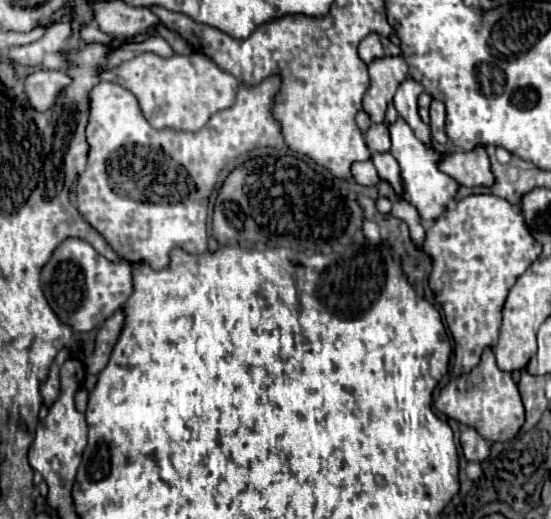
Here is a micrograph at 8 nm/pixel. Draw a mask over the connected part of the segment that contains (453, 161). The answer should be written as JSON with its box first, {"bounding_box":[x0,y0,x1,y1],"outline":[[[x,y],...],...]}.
{"bounding_box":[437,147,493,187],"outline":[[[483,147],[475,151],[455,151],[453,155],[443,155],[445,161],[437,163],[437,169],[453,177],[459,185],[475,187],[475,185],[491,185],[493,173],[489,169],[489,157]]]}

